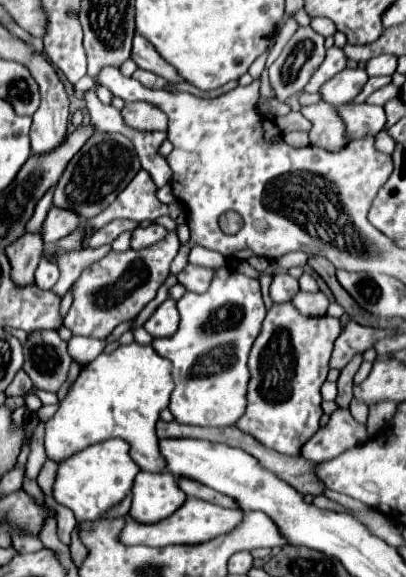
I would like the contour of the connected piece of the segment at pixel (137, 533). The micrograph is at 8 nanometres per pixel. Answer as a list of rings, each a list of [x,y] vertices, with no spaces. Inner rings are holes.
[[[187,499],[183,507],[179,507],[173,515],[153,525],[137,523],[133,517],[125,515],[125,527],[119,533],[119,541],[123,545],[147,545],[147,547],[167,547],[167,545],[177,545],[177,543],[195,545],[195,543],[203,543],[203,541],[209,541],[211,537],[219,537],[231,531],[241,521],[241,517],[243,517],[241,509],[223,509],[209,501]]]

